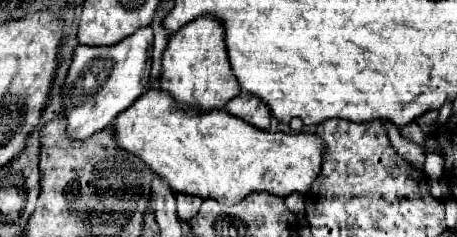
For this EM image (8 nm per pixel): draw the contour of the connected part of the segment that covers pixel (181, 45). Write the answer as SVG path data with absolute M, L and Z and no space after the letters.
M198 18L194 24L186 24L182 32L170 36L168 46L162 54L162 74L156 88L168 92L180 108L190 108L198 112L210 112L224 108L228 100L240 94L238 82L226 64L226 48L222 48L222 28L214 20Z

